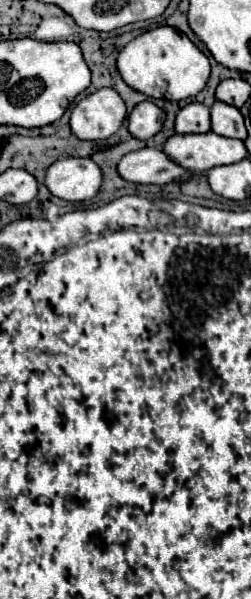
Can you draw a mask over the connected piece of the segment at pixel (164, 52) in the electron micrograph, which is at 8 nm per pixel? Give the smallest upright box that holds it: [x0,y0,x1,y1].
[118,26,210,100]

